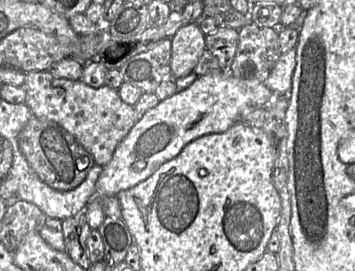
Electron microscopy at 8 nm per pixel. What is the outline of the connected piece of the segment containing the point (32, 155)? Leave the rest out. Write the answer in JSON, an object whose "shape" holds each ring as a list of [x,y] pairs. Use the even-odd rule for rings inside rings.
{"shape":[[[33,114],[20,132],[18,142],[22,153],[38,177],[59,191],[78,187],[95,165],[92,155],[75,140],[73,135],[58,123],[40,119]]]}

